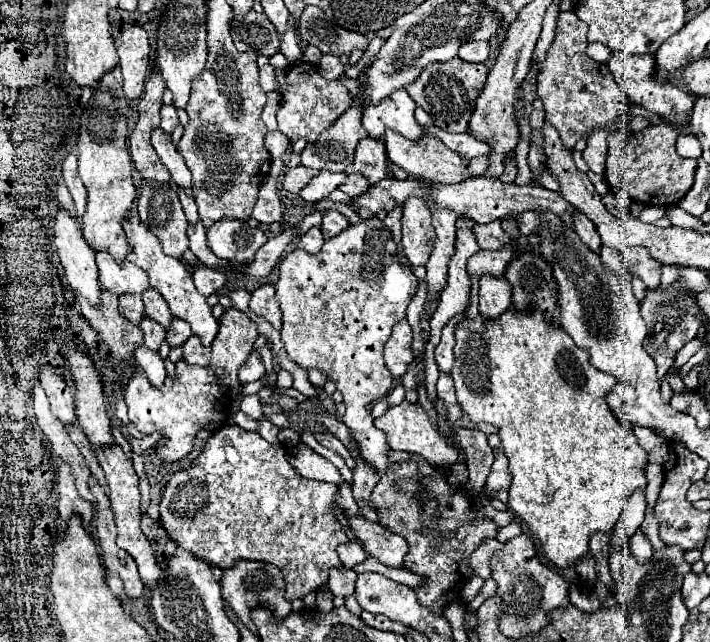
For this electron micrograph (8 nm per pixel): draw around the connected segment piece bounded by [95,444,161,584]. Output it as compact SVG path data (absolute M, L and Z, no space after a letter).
M119 444L113 446L101 446L95 448L95 456L107 476L107 484L109 484L109 500L111 500L111 510L115 516L115 526L117 526L117 546L123 548L125 552L129 552L133 556L133 560L139 566L139 574L143 584L151 584L155 580L159 580L161 576L161 568L157 566L157 560L153 556L151 550L151 542L145 538L145 534L139 528L139 520L141 520L141 496L139 496L139 486L137 486L137 474L133 470L131 460L123 454Z

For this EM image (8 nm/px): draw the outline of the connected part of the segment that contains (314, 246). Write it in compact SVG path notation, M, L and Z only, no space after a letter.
M313 226L313 228L307 230L305 234L301 234L297 246L299 246L301 250L307 250L309 254L317 254L317 250L321 250L323 242L325 242L325 238L323 238L323 234L321 234L321 228L319 228L319 226Z

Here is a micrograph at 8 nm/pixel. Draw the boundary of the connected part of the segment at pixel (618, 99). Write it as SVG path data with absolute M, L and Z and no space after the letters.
M561 12L557 16L555 40L547 50L543 70L537 78L537 94L545 106L545 120L557 128L561 140L569 150L575 142L593 132L595 128L607 126L613 120L625 116L631 108L627 94L617 86L609 74L607 64L599 64L585 54L587 48L587 26L573 12Z

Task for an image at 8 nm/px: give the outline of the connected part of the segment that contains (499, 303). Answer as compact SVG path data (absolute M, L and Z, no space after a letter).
M481 276L479 280L479 312L485 318L497 318L511 306L511 286L499 276Z

